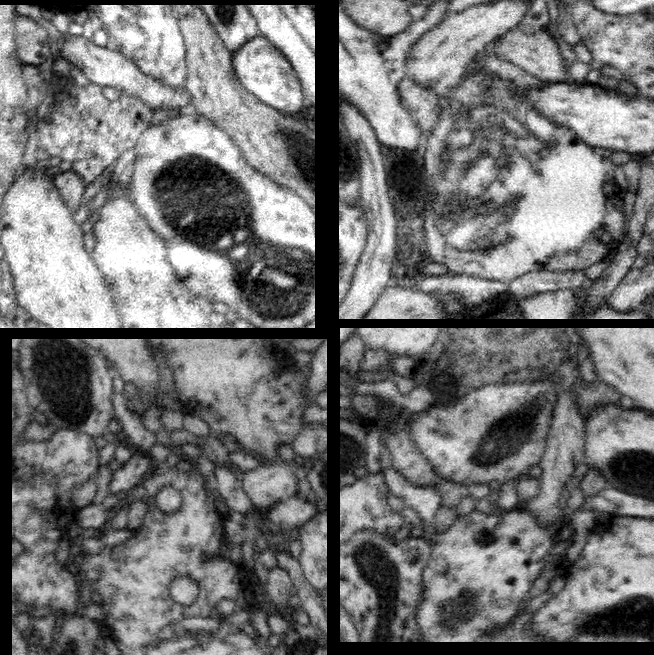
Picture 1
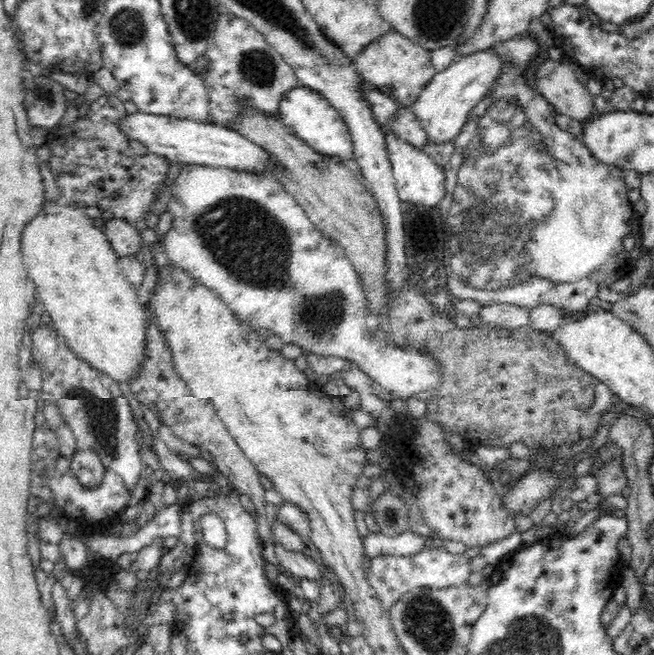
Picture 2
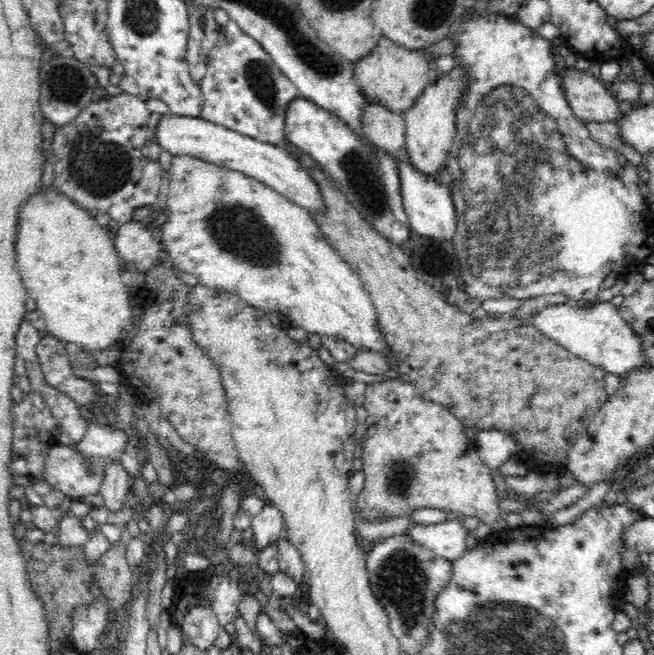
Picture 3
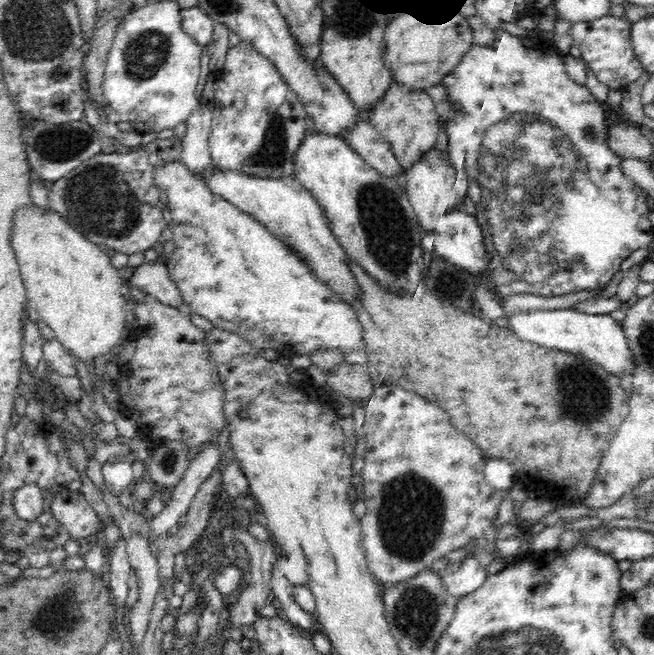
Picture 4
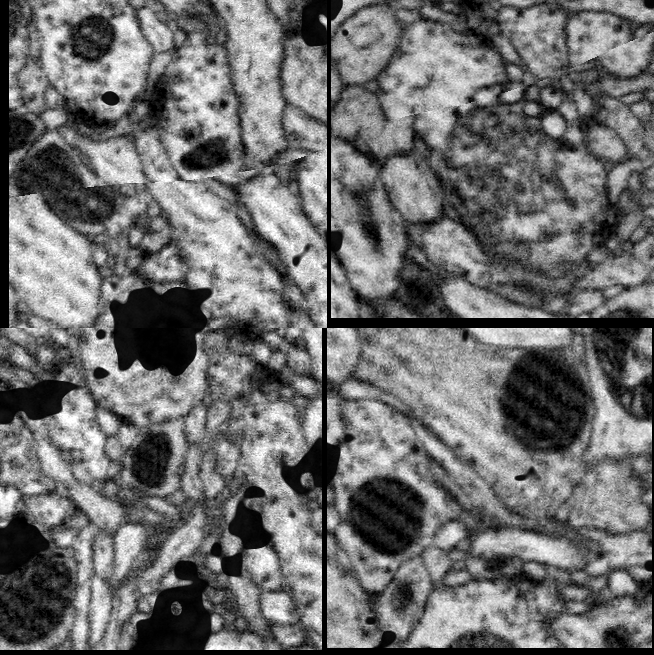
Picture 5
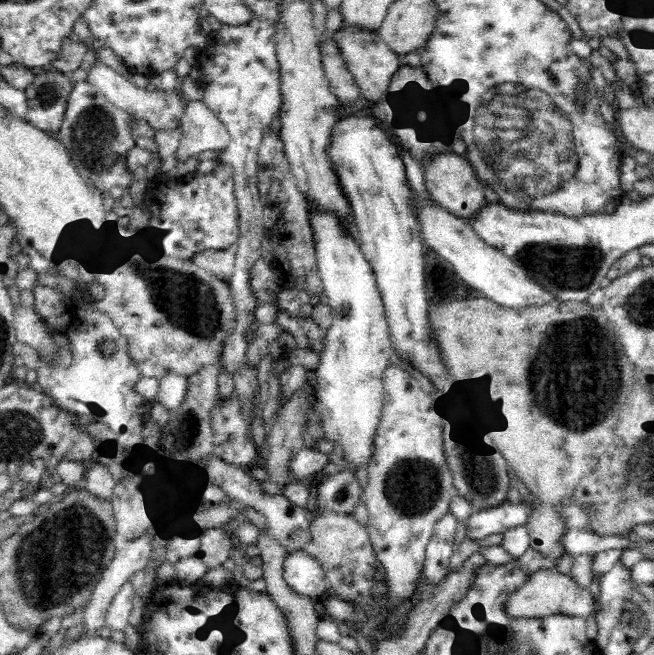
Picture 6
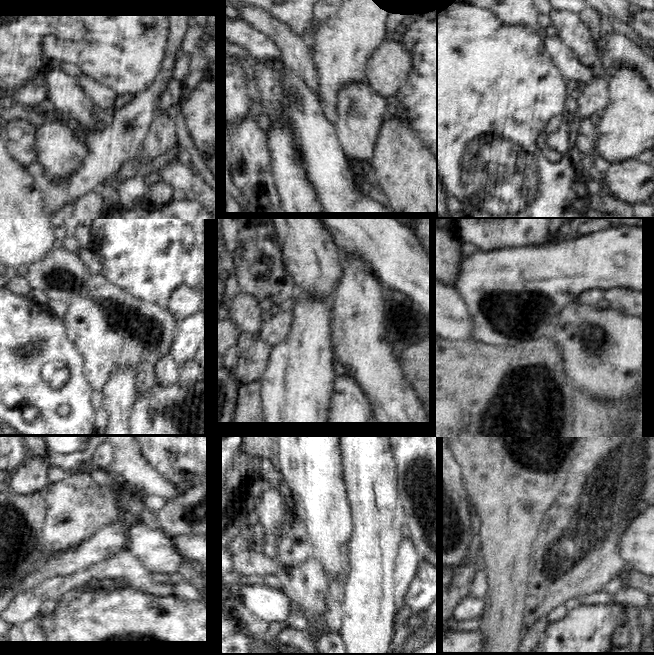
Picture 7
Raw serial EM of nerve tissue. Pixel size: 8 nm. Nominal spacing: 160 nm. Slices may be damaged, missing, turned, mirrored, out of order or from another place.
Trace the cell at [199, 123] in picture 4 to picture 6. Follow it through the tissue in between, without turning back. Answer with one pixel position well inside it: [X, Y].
[201, 130]

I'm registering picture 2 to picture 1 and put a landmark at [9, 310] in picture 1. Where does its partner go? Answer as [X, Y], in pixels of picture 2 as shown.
[53, 358]

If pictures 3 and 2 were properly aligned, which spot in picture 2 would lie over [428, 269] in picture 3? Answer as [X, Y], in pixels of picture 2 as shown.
[420, 252]

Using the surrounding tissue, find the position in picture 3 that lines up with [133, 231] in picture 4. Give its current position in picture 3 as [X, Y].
[130, 187]

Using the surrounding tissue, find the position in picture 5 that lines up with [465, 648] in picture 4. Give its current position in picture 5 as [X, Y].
[443, 643]

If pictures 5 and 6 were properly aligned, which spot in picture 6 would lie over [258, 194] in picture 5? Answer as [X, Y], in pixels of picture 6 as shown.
[275, 159]

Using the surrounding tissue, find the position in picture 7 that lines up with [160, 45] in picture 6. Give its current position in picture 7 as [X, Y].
[134, 77]

